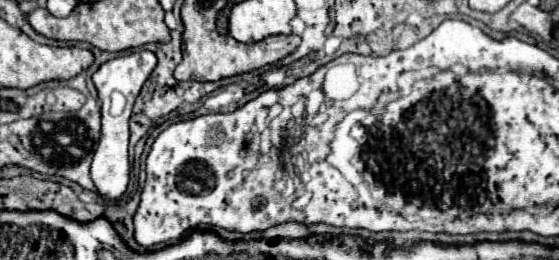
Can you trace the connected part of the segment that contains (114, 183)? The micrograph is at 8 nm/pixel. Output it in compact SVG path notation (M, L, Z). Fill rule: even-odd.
M134 51L128 55L120 55L112 61L100 65L100 69L92 75L94 85L98 89L98 97L102 103L102 137L98 149L94 153L90 177L102 197L118 199L128 187L130 181L130 161L128 161L128 119L132 115L134 101L156 67L156 55L152 51Z

